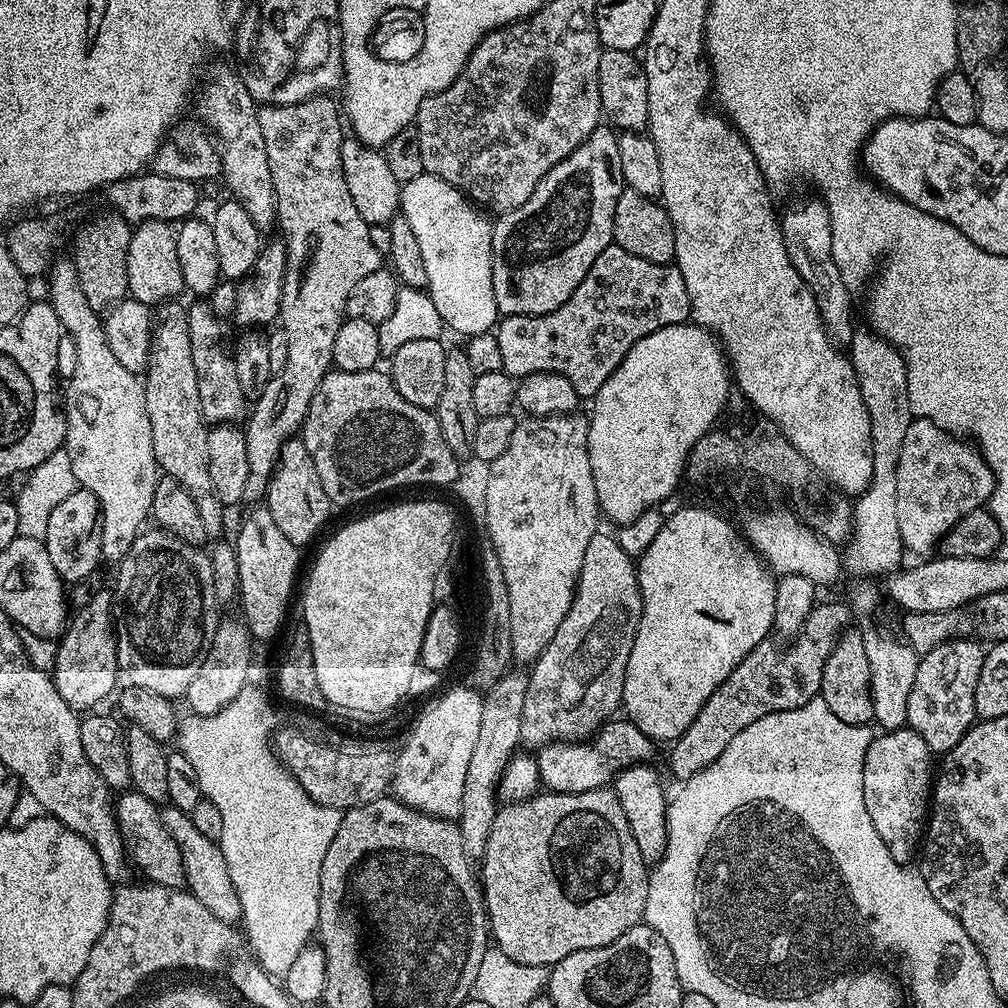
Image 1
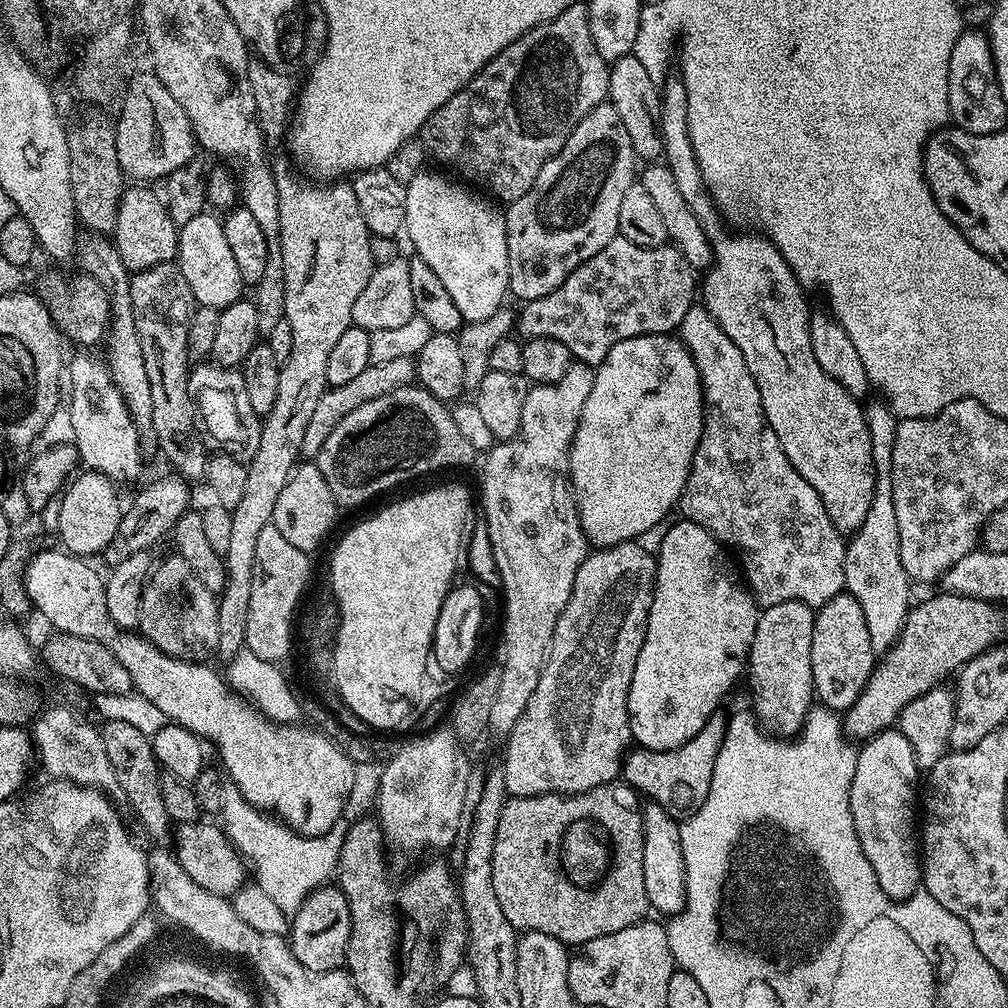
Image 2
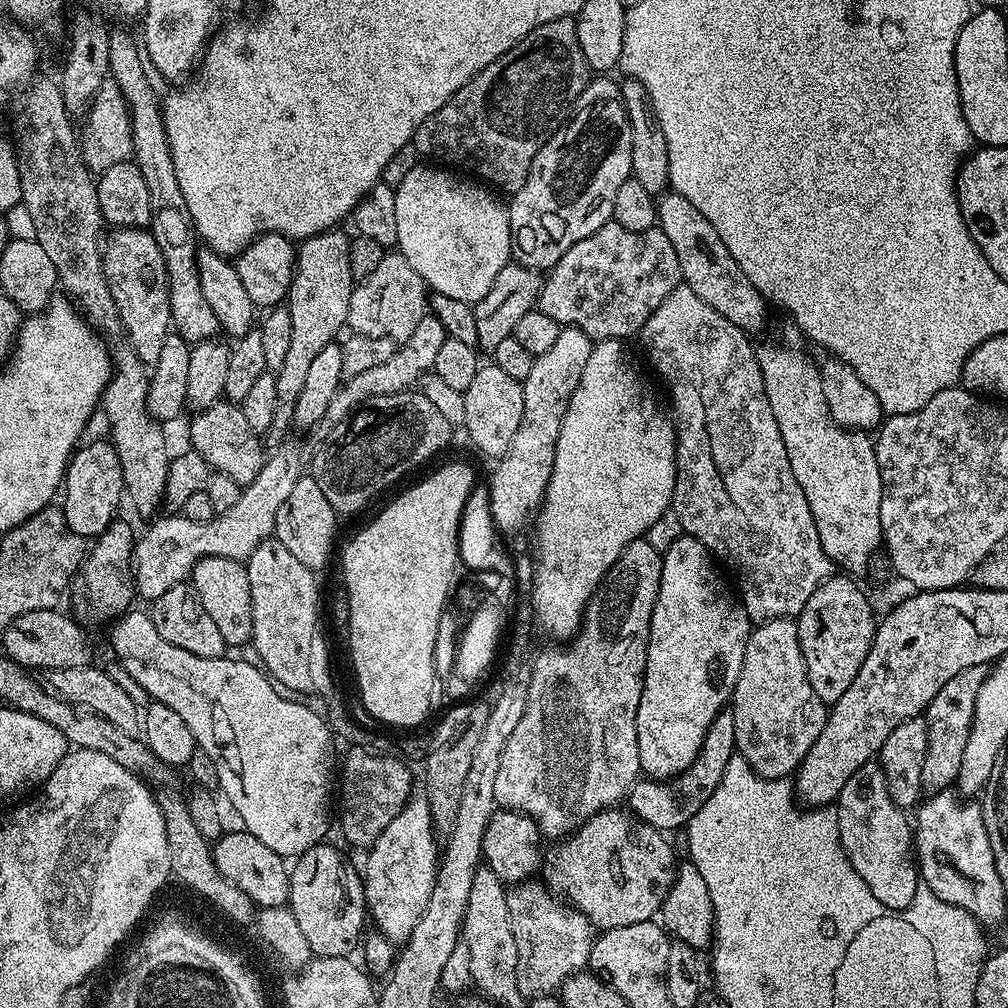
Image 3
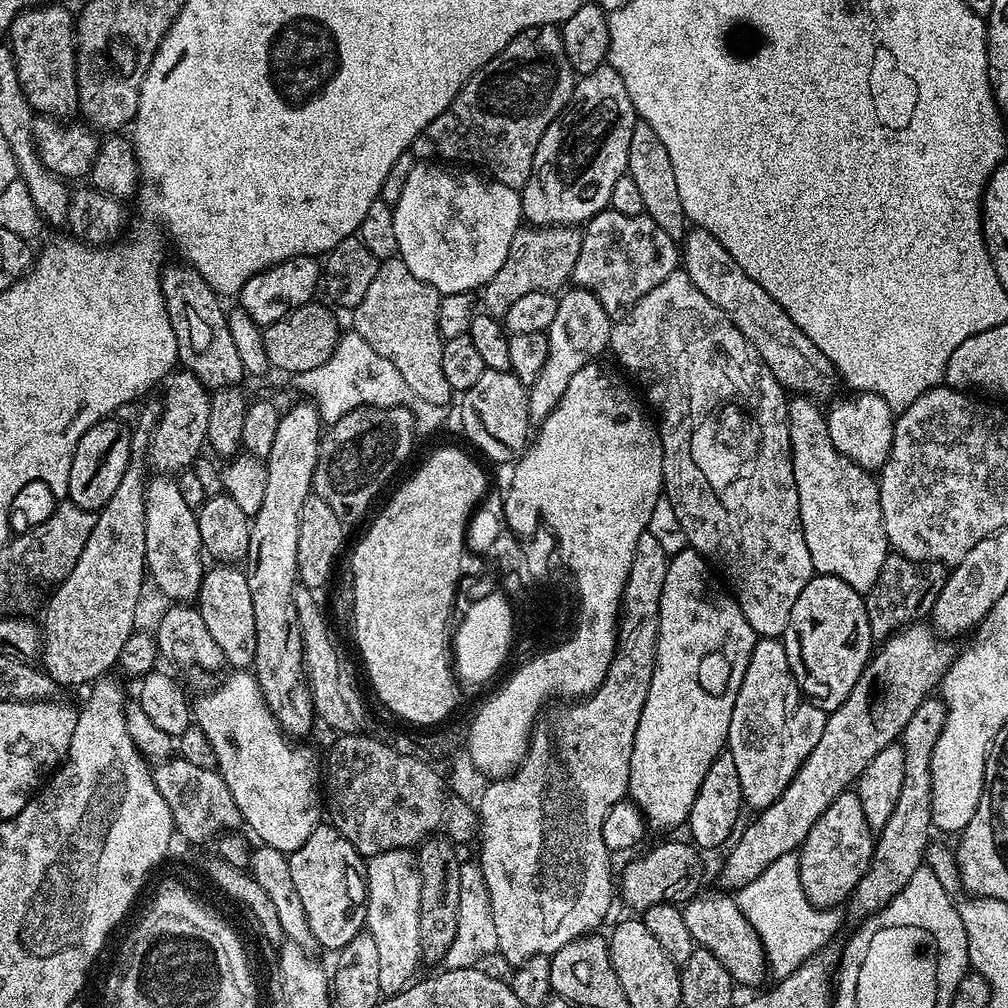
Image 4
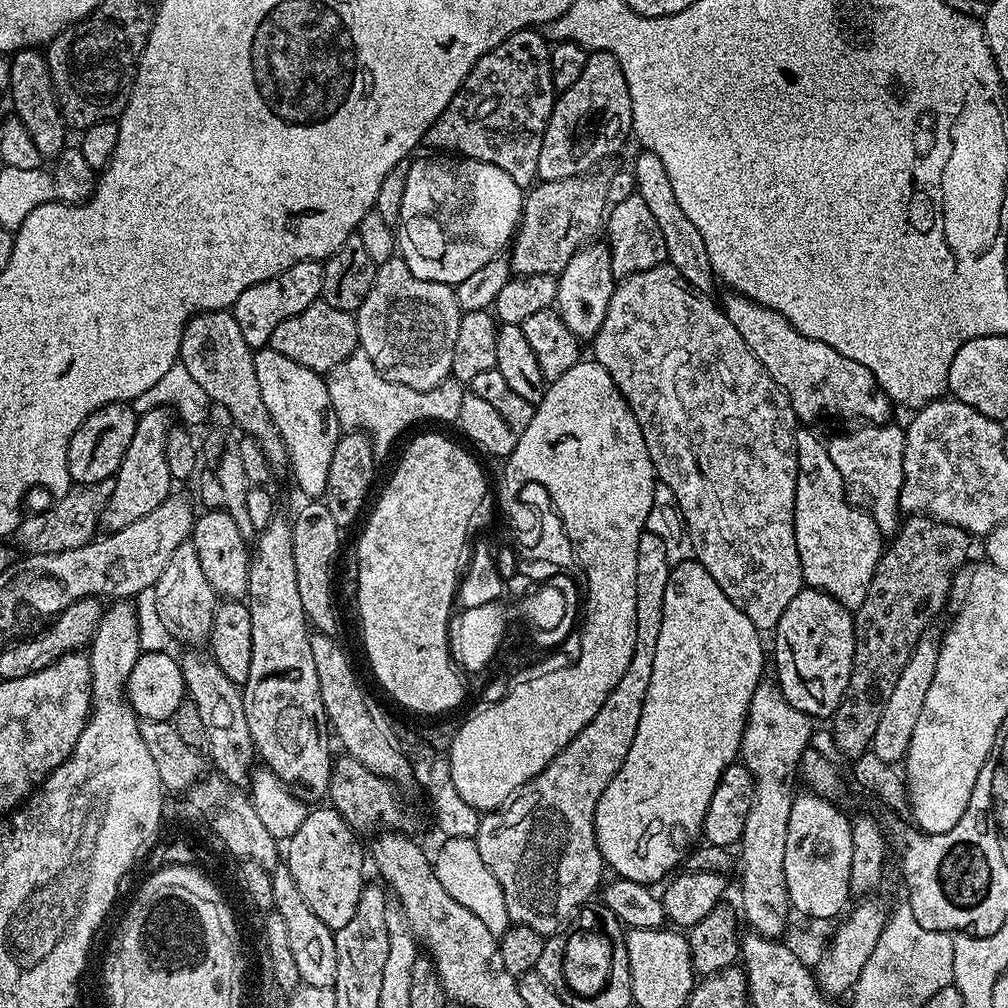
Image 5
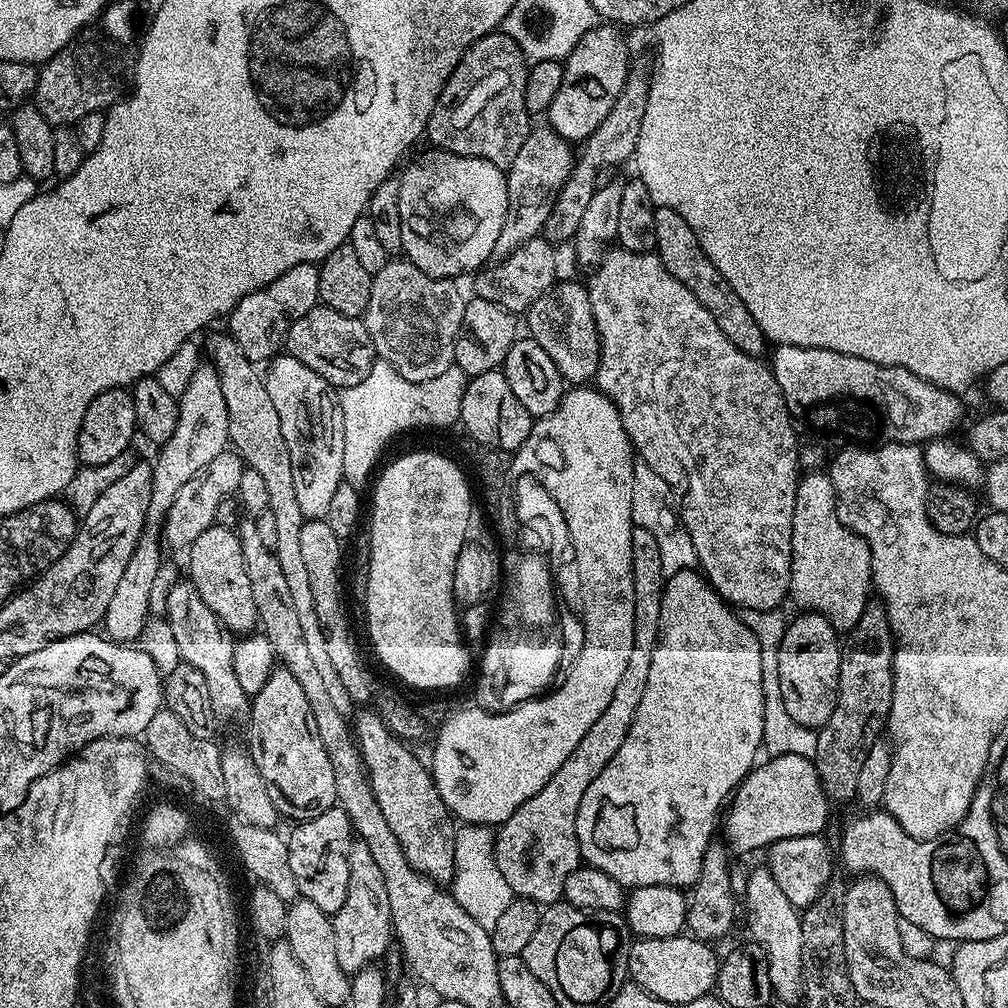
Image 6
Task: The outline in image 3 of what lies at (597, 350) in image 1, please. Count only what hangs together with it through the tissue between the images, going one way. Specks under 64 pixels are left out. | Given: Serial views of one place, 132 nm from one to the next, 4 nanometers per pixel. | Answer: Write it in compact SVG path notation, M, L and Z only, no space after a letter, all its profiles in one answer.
M609 222L594 230L590 238L582 238L582 242L570 246L570 250L558 258L556 265L543 277L538 308L550 314L554 322L582 330L593 341L623 341L624 336L635 337L644 327L646 318L650 318L650 314L654 314L661 302L681 284L678 254L674 254L670 238L666 238L659 227L635 232Z

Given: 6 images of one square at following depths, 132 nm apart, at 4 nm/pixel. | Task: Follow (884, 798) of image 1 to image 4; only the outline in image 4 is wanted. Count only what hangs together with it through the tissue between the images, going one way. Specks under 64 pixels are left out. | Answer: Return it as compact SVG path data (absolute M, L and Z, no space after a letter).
M854 790L838 794L826 812L822 814L810 832L806 834L803 844L798 849L800 857L800 881L806 898L816 908L835 909L849 899L858 882L872 865L874 833L862 814L862 802Z

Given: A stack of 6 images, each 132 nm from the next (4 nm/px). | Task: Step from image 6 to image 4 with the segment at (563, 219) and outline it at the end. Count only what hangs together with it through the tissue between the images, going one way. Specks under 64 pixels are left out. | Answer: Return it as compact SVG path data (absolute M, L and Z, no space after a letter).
M521 226L514 234L514 242L510 242L510 254L506 254L506 262L502 262L502 270L490 278L490 282L482 289L482 308L488 315L502 318L510 306L525 294L535 292L555 293L556 288L563 289L571 281L574 262L578 262L578 250L582 250L582 232L576 226Z

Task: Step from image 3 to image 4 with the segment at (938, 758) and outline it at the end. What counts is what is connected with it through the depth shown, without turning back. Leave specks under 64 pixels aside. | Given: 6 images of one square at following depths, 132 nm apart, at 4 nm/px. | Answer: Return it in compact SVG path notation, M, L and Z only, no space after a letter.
M929 698L916 707L910 714L910 722L906 722L899 744L905 754L903 762L902 794L894 805L894 811L886 826L875 837L872 849L872 865L858 882L850 897L853 904L863 914L871 914L885 908L914 878L914 870L924 864L924 855L929 840L933 839L932 826L932 787L930 786L930 758L934 754L934 742L938 742L938 734L946 720L946 709L943 700Z

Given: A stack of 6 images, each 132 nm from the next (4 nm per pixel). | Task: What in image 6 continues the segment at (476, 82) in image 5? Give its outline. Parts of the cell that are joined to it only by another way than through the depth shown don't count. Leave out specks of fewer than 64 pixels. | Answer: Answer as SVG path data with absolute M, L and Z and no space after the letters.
M502 30L478 38L462 54L458 66L445 82L442 94L428 119L426 140L433 149L459 156L482 158L507 170L522 150L530 131L526 110L526 82L529 61L524 59L518 42Z

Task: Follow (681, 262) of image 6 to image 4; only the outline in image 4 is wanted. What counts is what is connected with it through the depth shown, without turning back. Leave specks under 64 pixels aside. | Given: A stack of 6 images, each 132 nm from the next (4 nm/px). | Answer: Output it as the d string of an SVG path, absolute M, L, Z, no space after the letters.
M637 122L634 134L630 134L630 154L628 155L628 171L630 178L638 186L642 194L644 215L649 216L670 238L677 242L683 241L686 235L686 221L682 210L682 198L678 194L678 182L674 178L674 165L670 162L670 154L666 154L666 146L662 146L658 134L649 124Z

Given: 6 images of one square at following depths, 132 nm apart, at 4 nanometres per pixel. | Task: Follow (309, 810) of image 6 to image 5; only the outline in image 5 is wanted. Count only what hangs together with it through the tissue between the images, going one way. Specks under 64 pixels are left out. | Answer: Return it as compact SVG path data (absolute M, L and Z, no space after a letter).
M273 518L270 526L255 537L254 547L250 552L248 561L248 594L246 603L250 610L250 626L252 627L252 657L250 658L250 674L242 686L244 693L244 709L246 710L246 726L250 726L250 738L256 747L256 756L261 760L263 767L270 769L287 788L291 788L301 800L305 802L320 802L327 797L334 752L328 749L328 736L330 740L330 725L328 716L324 713L322 690L318 686L318 670L314 670L314 654L310 650L310 625L308 618L302 610L302 597L298 595L298 578L294 574L294 550L292 549L292 526L287 519Z

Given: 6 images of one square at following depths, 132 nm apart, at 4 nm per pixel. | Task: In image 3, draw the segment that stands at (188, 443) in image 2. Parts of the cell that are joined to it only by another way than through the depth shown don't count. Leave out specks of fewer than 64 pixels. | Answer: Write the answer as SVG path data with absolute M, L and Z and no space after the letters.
M117 228L107 233L102 251L106 282L118 306L123 331L128 331L127 343L141 364L156 365L173 327L168 275L162 250L158 250L158 242L154 242L148 228Z

